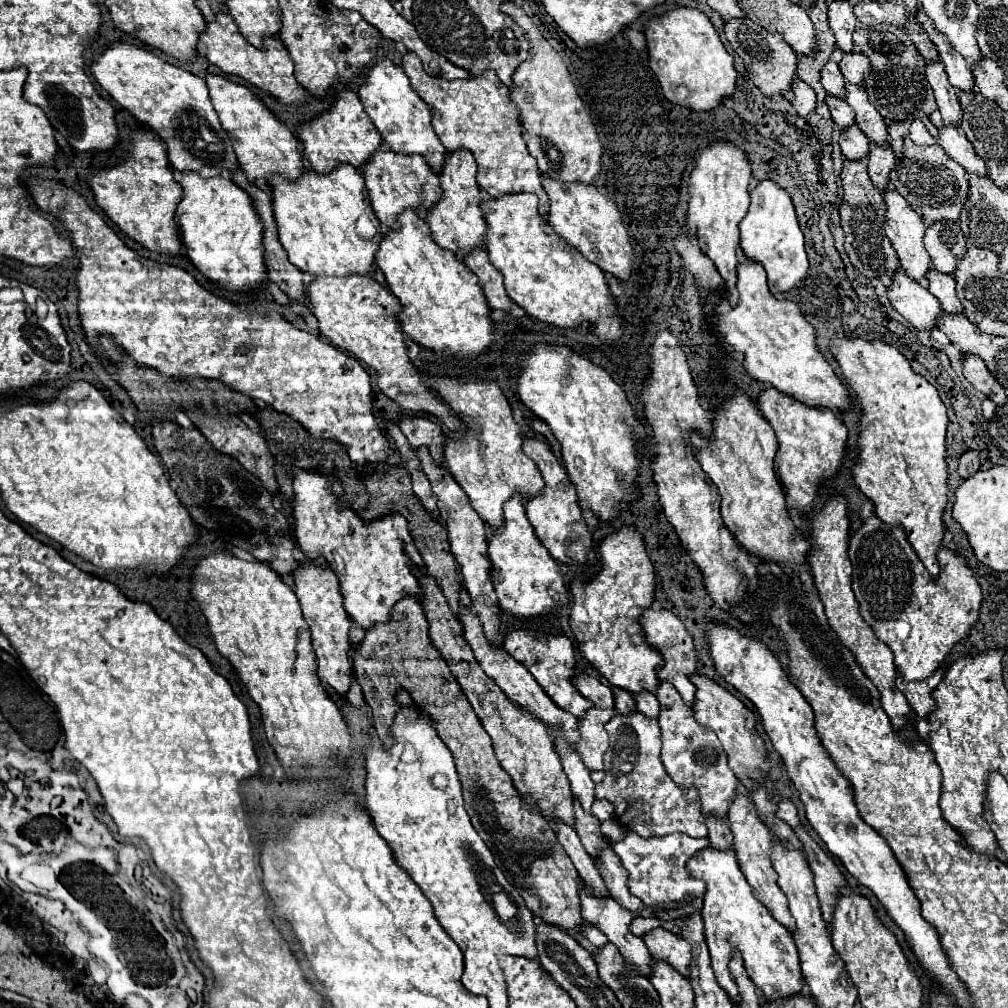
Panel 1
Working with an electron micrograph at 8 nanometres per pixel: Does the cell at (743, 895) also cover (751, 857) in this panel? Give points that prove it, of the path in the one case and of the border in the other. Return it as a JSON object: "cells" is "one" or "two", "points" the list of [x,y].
{"cells":"two","points":[[734,849],[741,872],[743,872],[743,876],[745,876],[749,886],[753,889],[755,896],[769,909],[771,916],[787,929]]}

